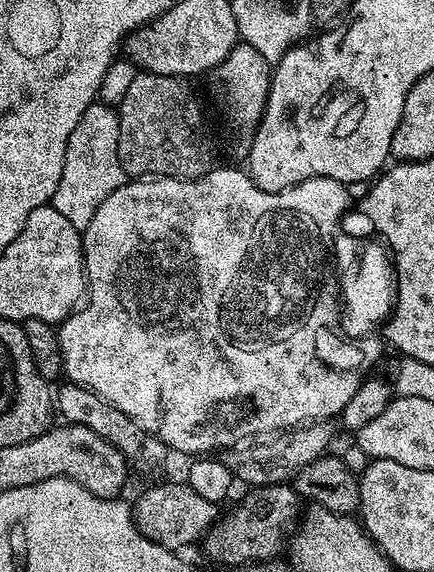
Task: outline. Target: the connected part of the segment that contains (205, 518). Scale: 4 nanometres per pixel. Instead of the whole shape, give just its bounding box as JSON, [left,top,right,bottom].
[132,483,218,553]

